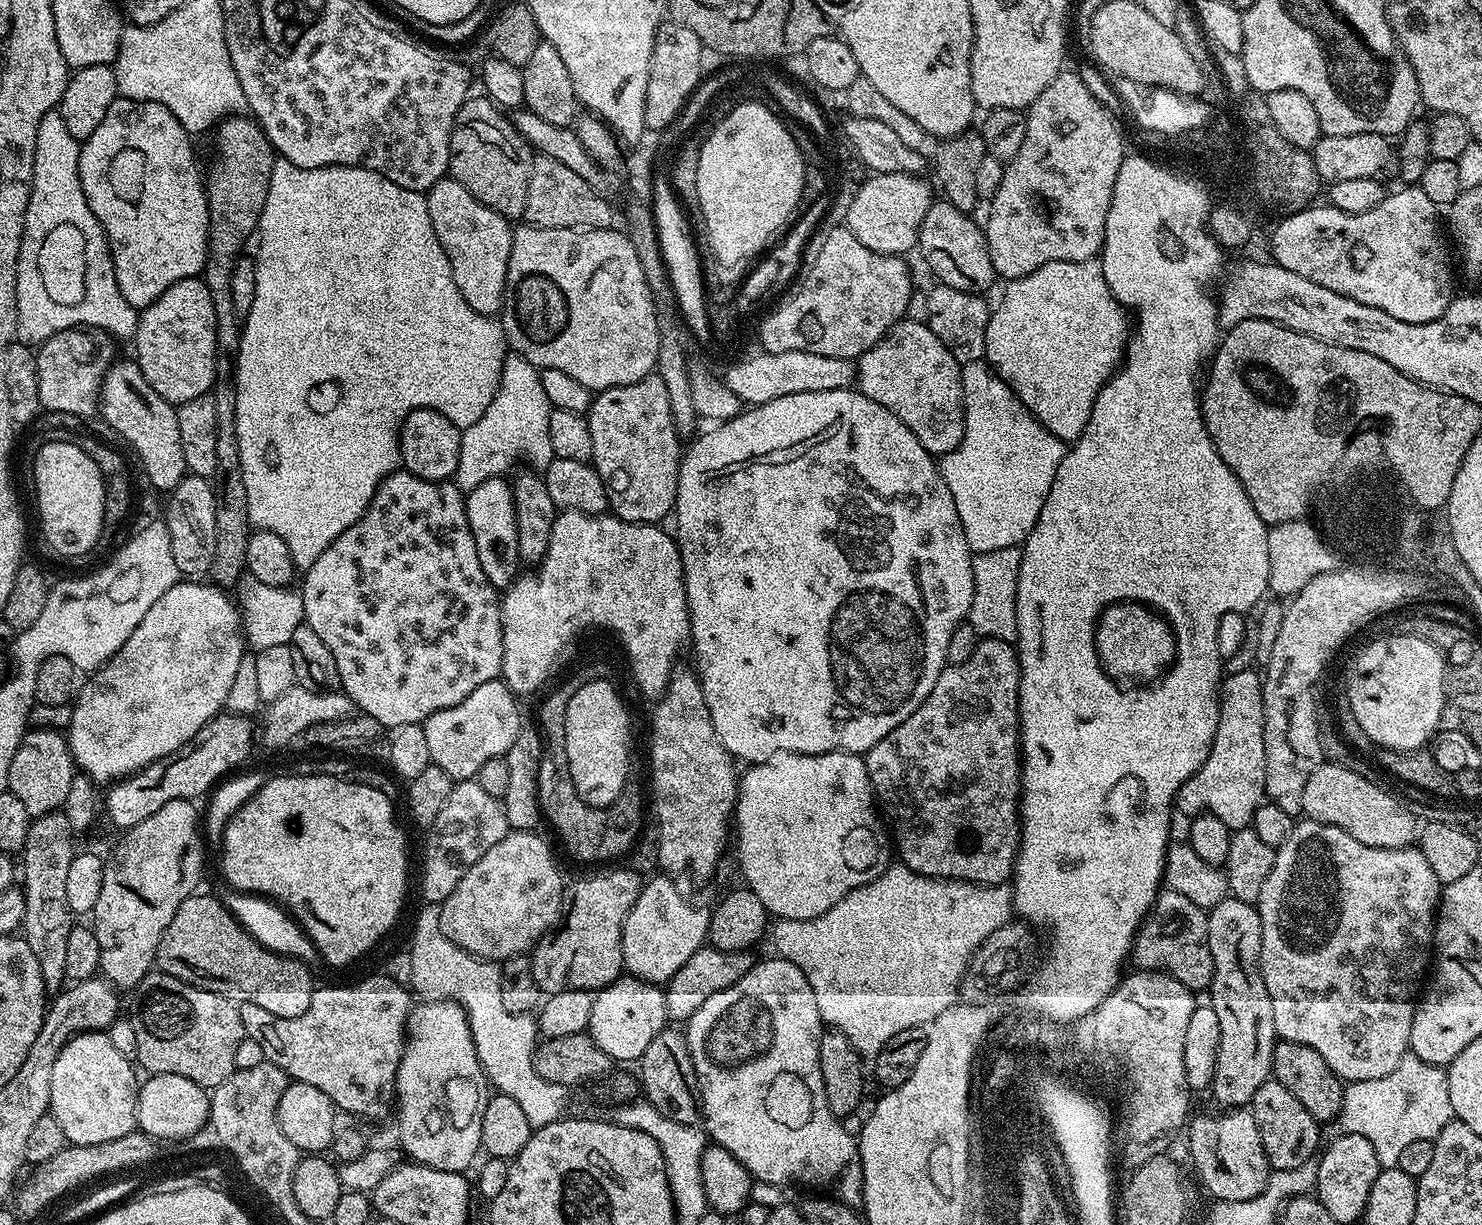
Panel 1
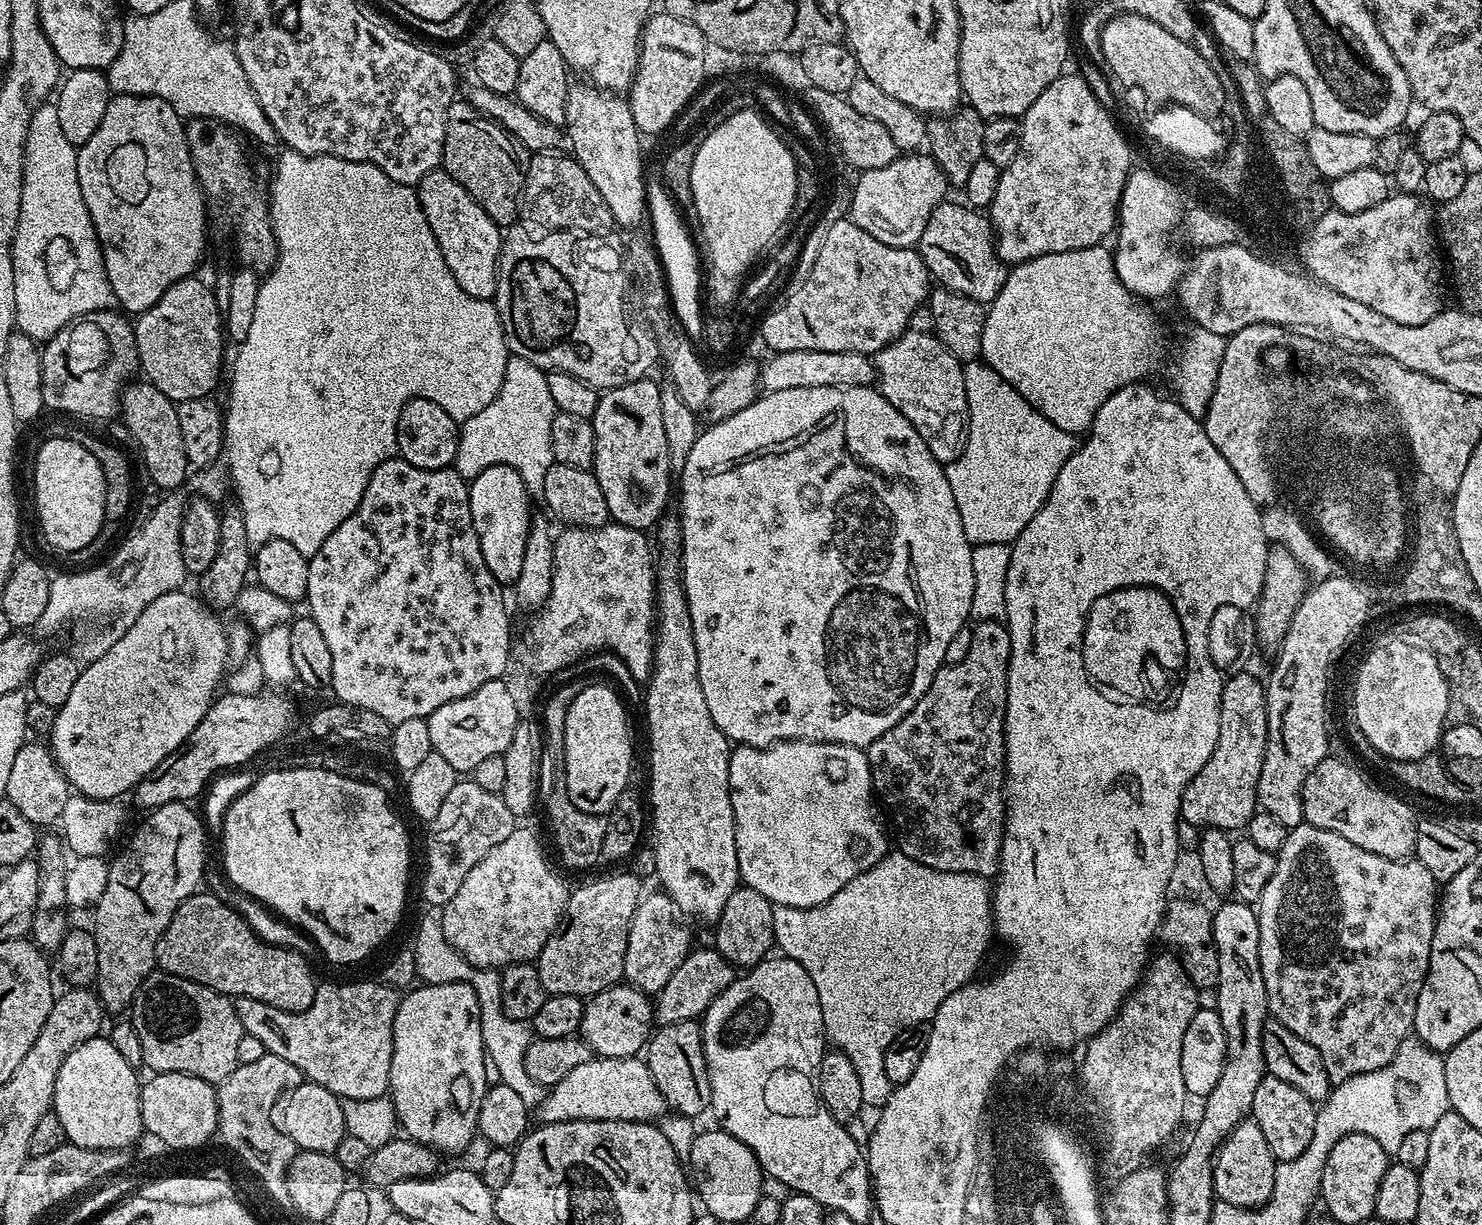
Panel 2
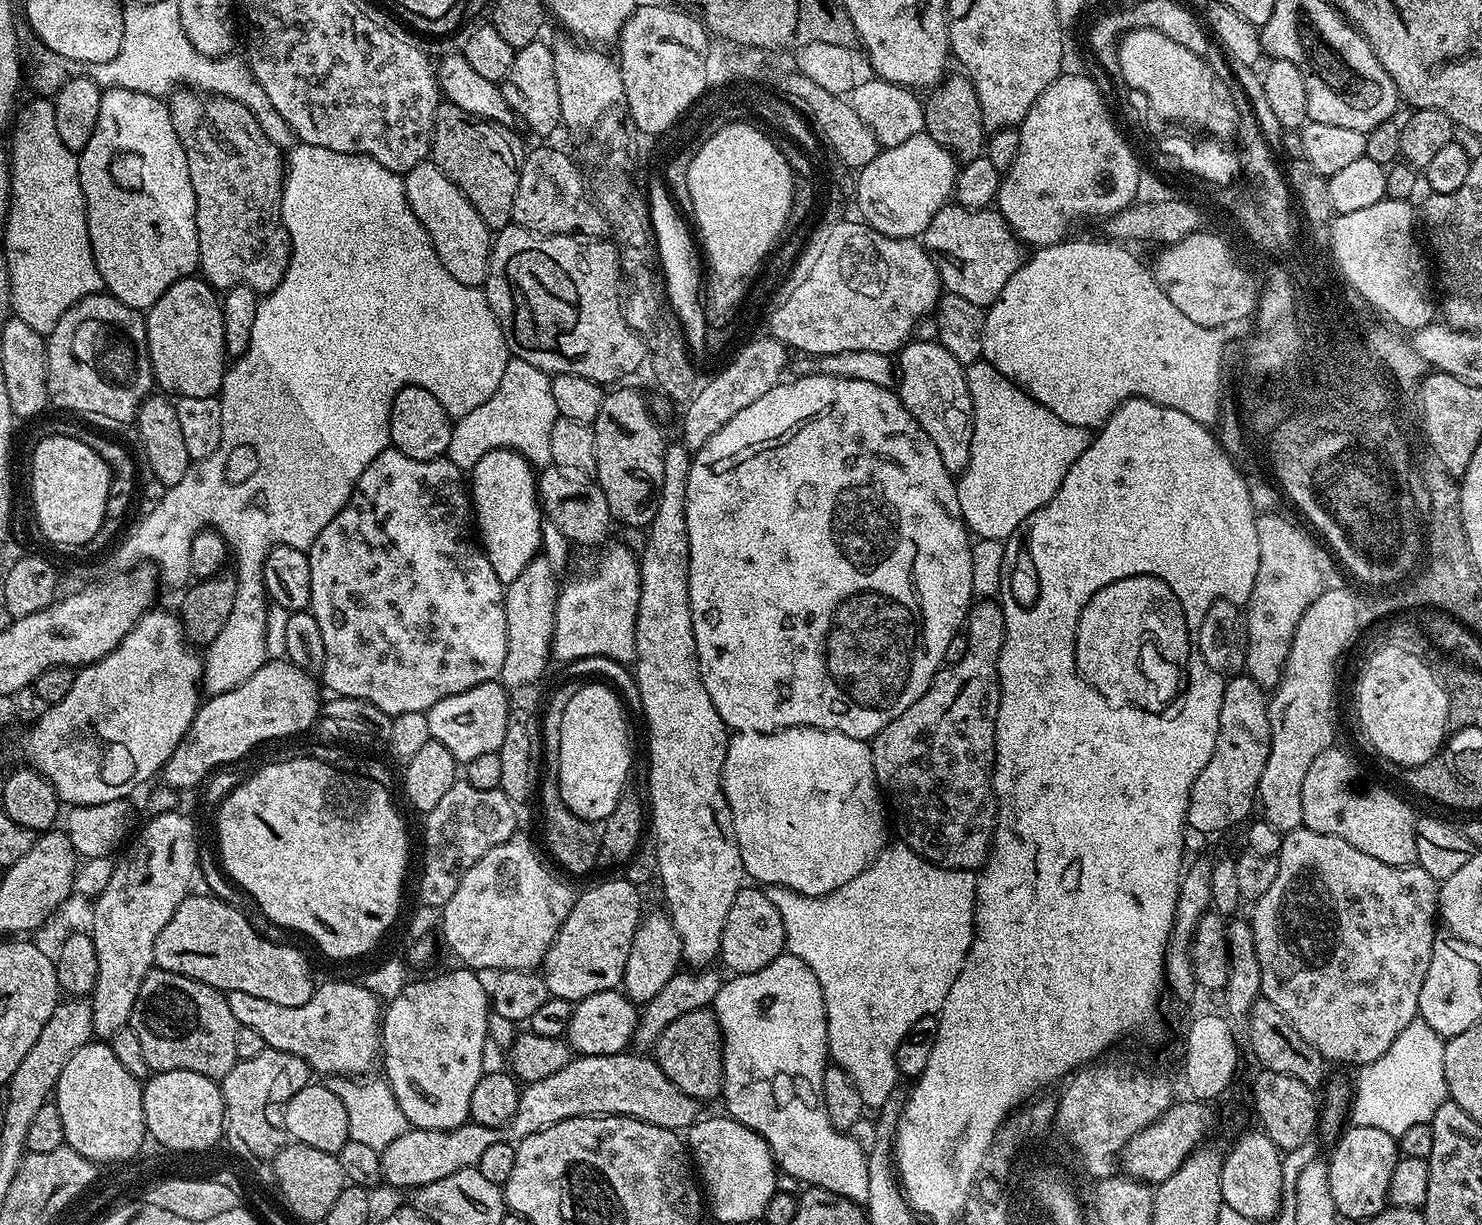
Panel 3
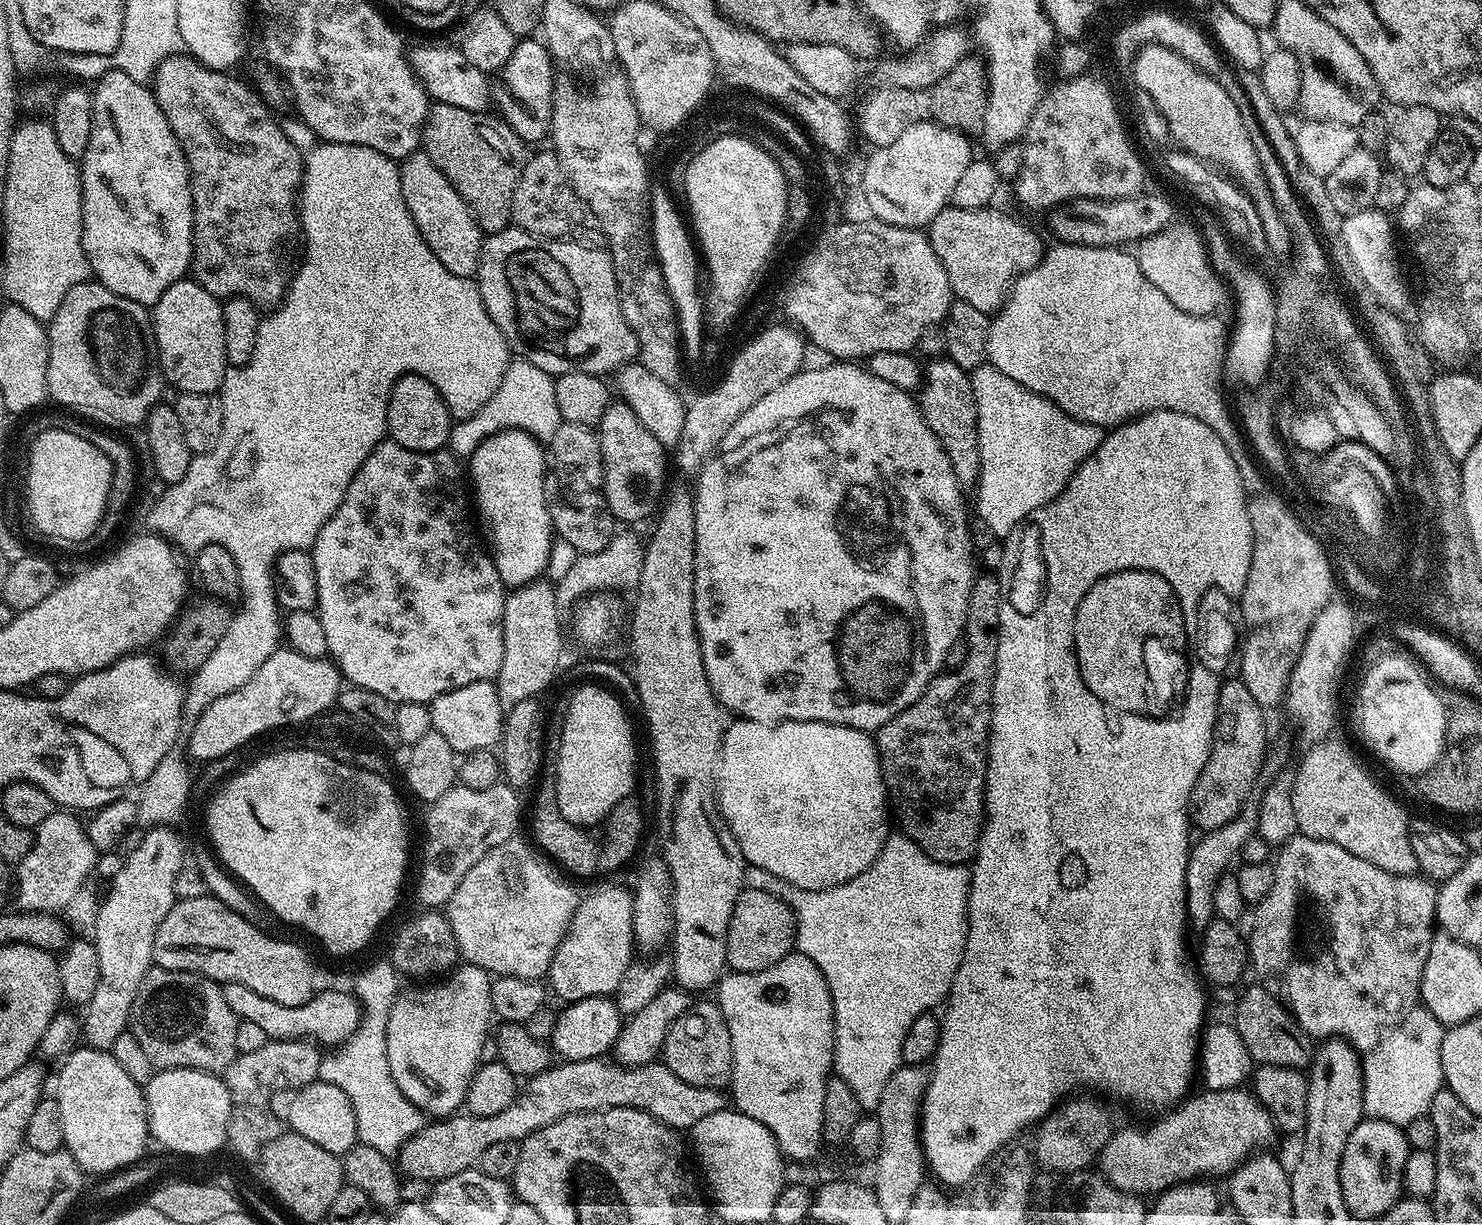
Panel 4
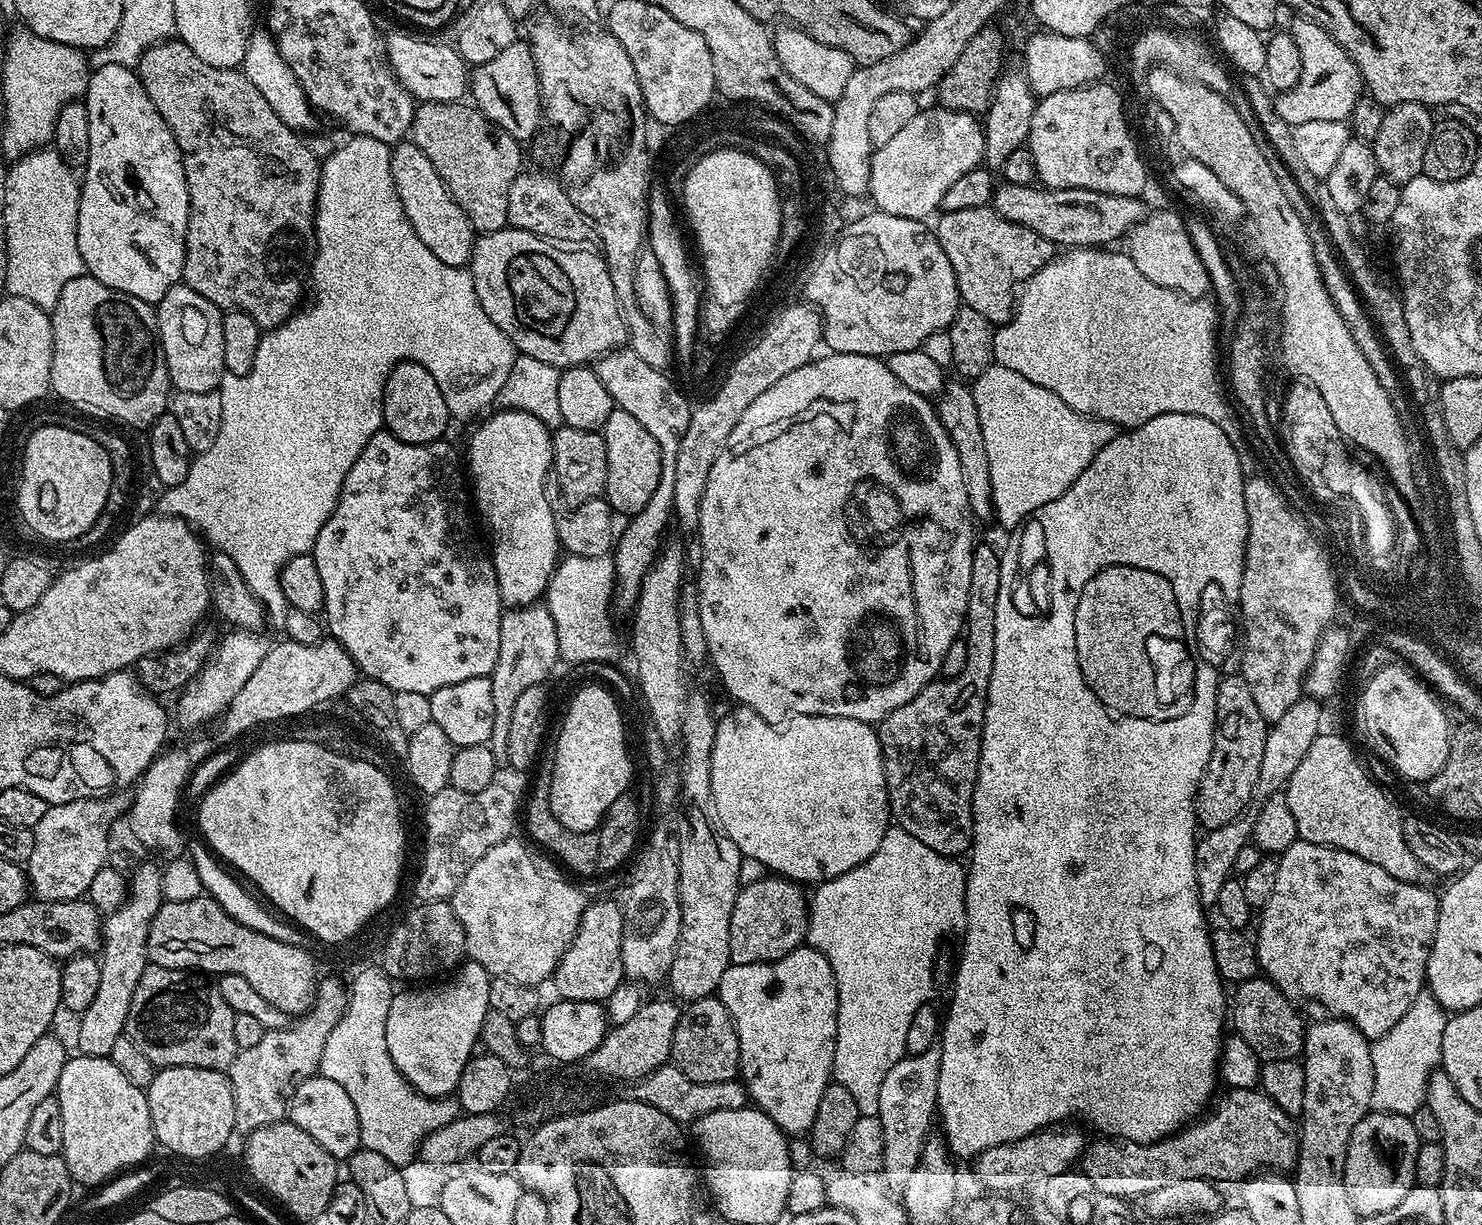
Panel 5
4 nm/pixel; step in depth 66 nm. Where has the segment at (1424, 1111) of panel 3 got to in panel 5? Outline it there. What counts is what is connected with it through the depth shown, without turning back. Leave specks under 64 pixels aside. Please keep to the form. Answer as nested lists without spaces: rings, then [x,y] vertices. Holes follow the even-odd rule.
[[[1425,990],[1414,998],[1410,1010],[1394,1022],[1394,1026],[1381,1040],[1372,1044],[1374,1062],[1374,1094],[1372,1108],[1378,1112],[1393,1112],[1403,1116],[1425,1107],[1424,1095],[1428,1075],[1437,1071],[1442,1054],[1442,1034],[1446,1030],[1446,1009]]]

